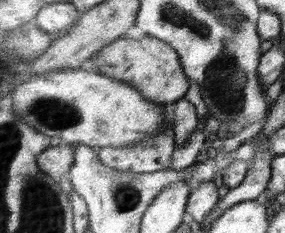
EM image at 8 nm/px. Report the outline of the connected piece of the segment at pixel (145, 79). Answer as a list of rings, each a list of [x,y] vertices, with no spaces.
[[[152,36],[137,40],[119,37],[88,59],[86,66],[100,75],[128,83],[148,101],[165,106],[182,99],[190,87],[183,64],[180,63],[179,52],[171,44]]]

